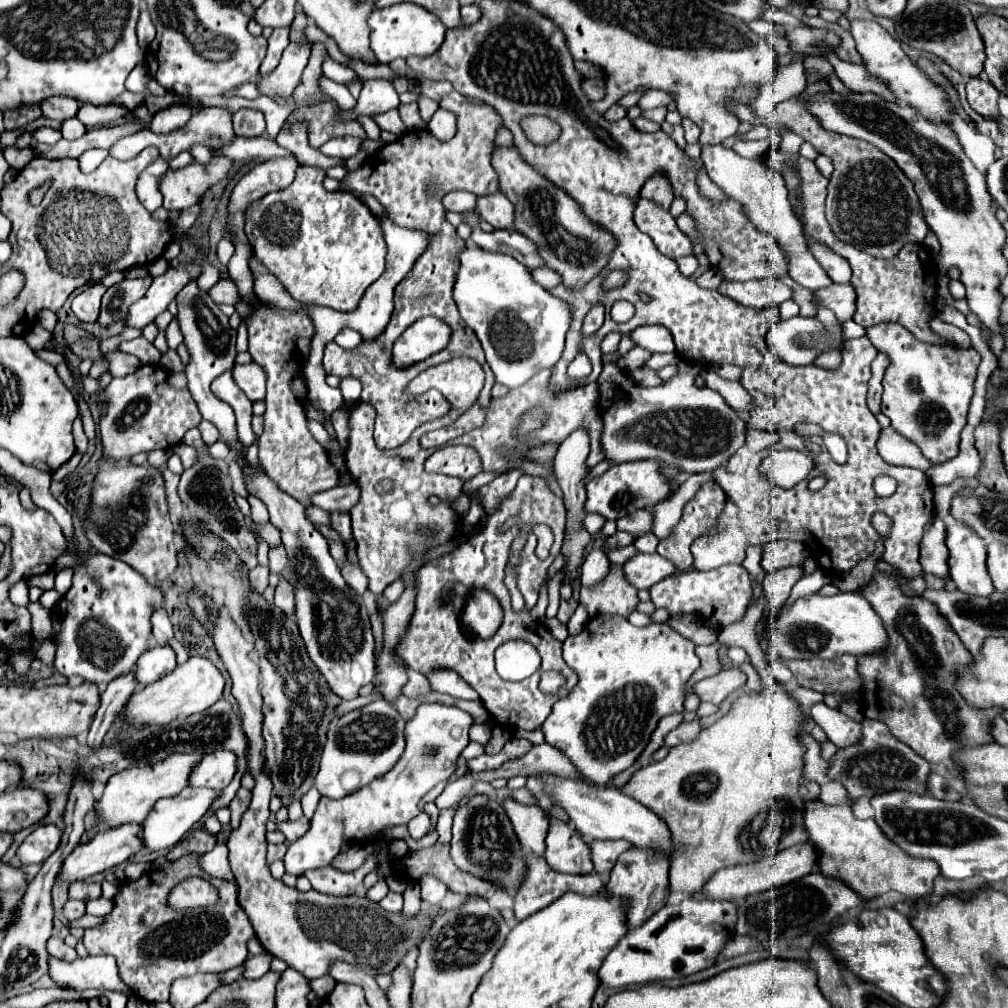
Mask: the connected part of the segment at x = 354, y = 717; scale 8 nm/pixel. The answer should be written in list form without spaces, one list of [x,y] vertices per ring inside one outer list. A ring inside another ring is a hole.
[[[383,698],[339,718],[327,732],[321,768],[315,776],[317,790],[329,798],[343,798],[391,770],[391,766],[399,760],[399,754],[403,754],[405,724],[407,720],[399,714],[399,710]]]

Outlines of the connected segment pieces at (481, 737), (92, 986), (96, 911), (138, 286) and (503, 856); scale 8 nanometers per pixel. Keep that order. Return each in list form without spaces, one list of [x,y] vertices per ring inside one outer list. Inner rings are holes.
[[[473,724],[470,728],[469,736],[471,736],[471,740],[475,740],[475,742],[479,742],[479,744],[483,744],[483,746],[485,746],[485,744],[491,740],[493,732],[491,732],[491,726]]]
[[[89,956],[77,958],[75,962],[61,962],[51,958],[51,980],[61,988],[71,990],[119,990],[129,992],[117,974],[115,958],[111,956]]]
[[[97,898],[97,900],[87,902],[85,912],[87,912],[87,914],[93,914],[93,916],[105,916],[105,914],[109,914],[109,912],[111,912],[111,908],[113,908],[113,902],[111,902],[111,900]]]
[[[151,274],[141,278],[125,278],[113,288],[107,288],[101,302],[101,316],[99,316],[101,326],[109,326],[111,322],[123,320],[127,316],[129,304],[133,304],[147,292],[147,288],[151,286],[151,280],[153,280]]]
[[[473,796],[453,818],[453,840],[451,840],[453,862],[479,878],[499,882],[505,890],[515,892],[525,874],[525,850],[519,844],[511,820],[503,806],[487,796]]]

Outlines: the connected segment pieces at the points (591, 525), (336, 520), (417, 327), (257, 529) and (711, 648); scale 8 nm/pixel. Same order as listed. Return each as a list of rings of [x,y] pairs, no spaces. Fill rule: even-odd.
[[[587,514],[587,530],[589,530],[589,534],[595,536],[599,542],[607,540],[607,536],[601,534],[603,524],[605,524],[605,518],[603,518],[603,516],[599,516],[599,514]]]
[[[335,512],[335,514],[333,514],[333,524],[331,524],[331,528],[335,528],[335,530],[341,534],[343,544],[345,544],[347,550],[355,548],[353,534],[351,534],[351,518],[349,518],[349,516],[345,516],[345,514],[337,514],[337,512]]]
[[[425,316],[407,328],[393,346],[395,366],[411,366],[447,348],[451,340],[451,328],[435,318]]]
[[[270,522],[265,525],[253,524],[252,529],[263,540],[265,540],[270,546],[274,546],[281,543],[280,530]]]
[[[719,641],[715,642],[715,644],[711,645],[699,645],[695,648],[695,653],[699,658],[701,658],[701,668],[693,674],[693,678],[687,682],[687,692],[689,692],[689,688],[695,684],[695,682],[699,682],[701,678],[707,678],[707,676],[713,676],[715,672],[719,672],[722,670],[722,664],[719,660],[718,650],[720,647],[725,646]]]

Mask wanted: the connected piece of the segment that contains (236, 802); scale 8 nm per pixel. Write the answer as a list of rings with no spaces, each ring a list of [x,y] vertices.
[[[239,788],[237,796],[235,796],[235,798],[233,798],[233,802],[229,804],[229,810],[231,810],[231,826],[233,826],[233,828],[237,828],[237,826],[239,826],[241,814],[247,810],[249,800],[251,800],[251,792],[249,792],[249,790],[245,790],[245,788]]]

